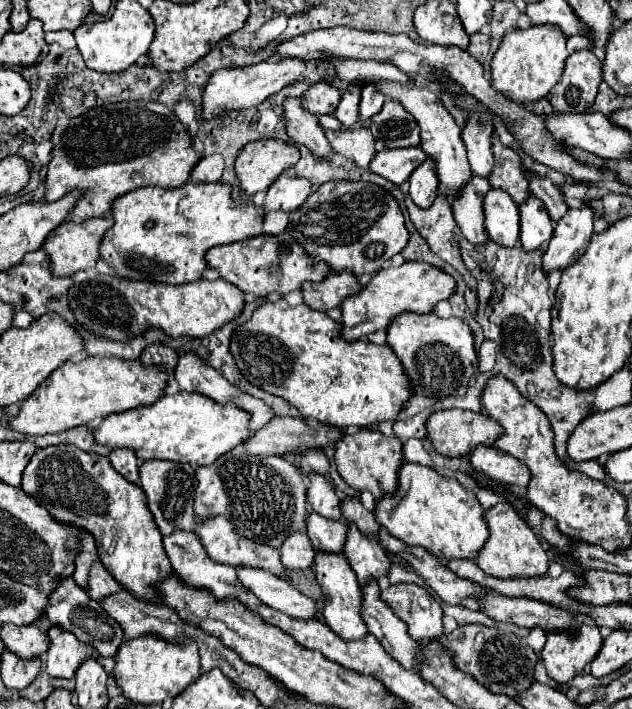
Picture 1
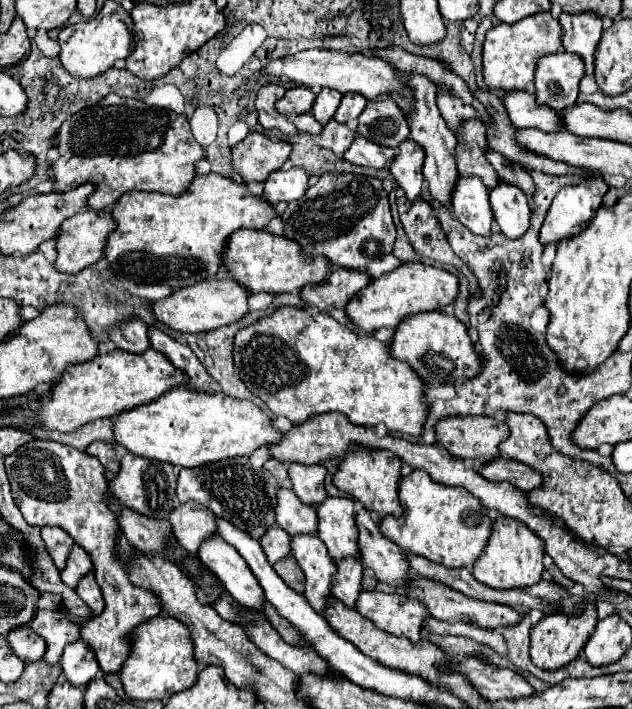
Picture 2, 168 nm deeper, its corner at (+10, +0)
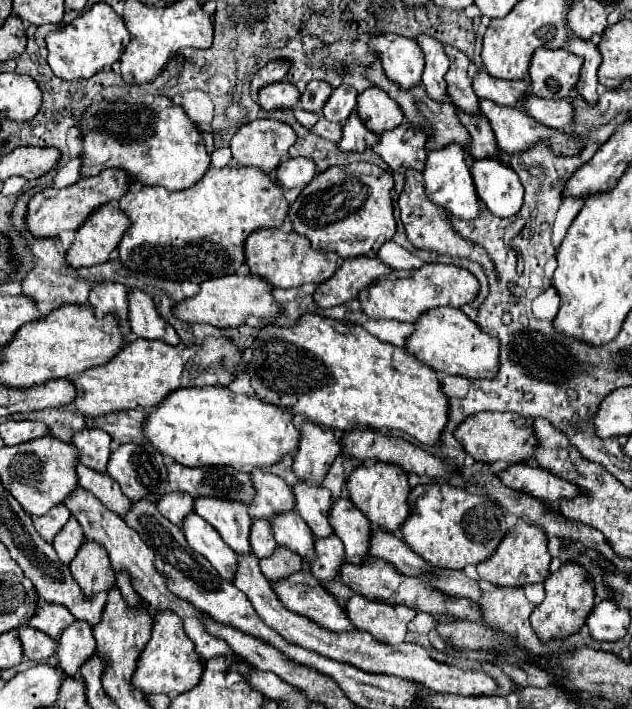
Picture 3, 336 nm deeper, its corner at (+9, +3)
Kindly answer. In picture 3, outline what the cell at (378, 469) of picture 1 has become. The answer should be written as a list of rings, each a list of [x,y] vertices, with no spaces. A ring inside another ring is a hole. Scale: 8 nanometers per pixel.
[[[373,463],[371,467],[361,465],[359,469],[355,469],[349,479],[347,479],[347,489],[349,495],[353,499],[353,503],[367,513],[367,517],[377,523],[381,529],[387,531],[397,531],[401,527],[401,523],[405,521],[405,517],[409,515],[409,507],[407,507],[407,495],[409,495],[409,483],[407,483],[407,473],[393,463]]]

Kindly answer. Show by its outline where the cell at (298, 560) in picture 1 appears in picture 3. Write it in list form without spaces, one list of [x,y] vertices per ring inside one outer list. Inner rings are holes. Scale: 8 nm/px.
[[[257,519],[257,521],[253,523],[249,541],[251,541],[253,553],[255,553],[259,559],[273,555],[273,551],[275,551],[275,547],[277,547],[277,543],[275,543],[275,539],[273,539],[273,527],[269,525],[267,519]]]

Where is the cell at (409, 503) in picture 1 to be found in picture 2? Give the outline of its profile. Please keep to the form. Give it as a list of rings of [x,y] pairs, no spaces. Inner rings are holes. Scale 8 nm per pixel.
[[[414,470],[410,476],[400,480],[400,504],[404,508],[402,524],[392,516],[382,518],[380,528],[394,544],[408,554],[418,554],[430,562],[446,568],[462,568],[474,564],[488,544],[492,532],[492,518],[486,508],[464,488],[452,488],[436,484],[424,470]]]

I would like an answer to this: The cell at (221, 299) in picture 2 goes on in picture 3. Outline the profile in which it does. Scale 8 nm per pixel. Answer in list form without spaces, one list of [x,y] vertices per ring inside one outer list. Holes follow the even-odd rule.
[[[255,275],[215,277],[215,279],[207,279],[205,283],[201,283],[201,289],[197,295],[179,301],[173,307],[173,315],[179,321],[191,323],[191,325],[209,323],[213,327],[237,327],[237,325],[243,325],[249,315],[259,317],[259,319],[269,319],[279,313],[279,303],[273,299],[271,291],[273,287]]]

